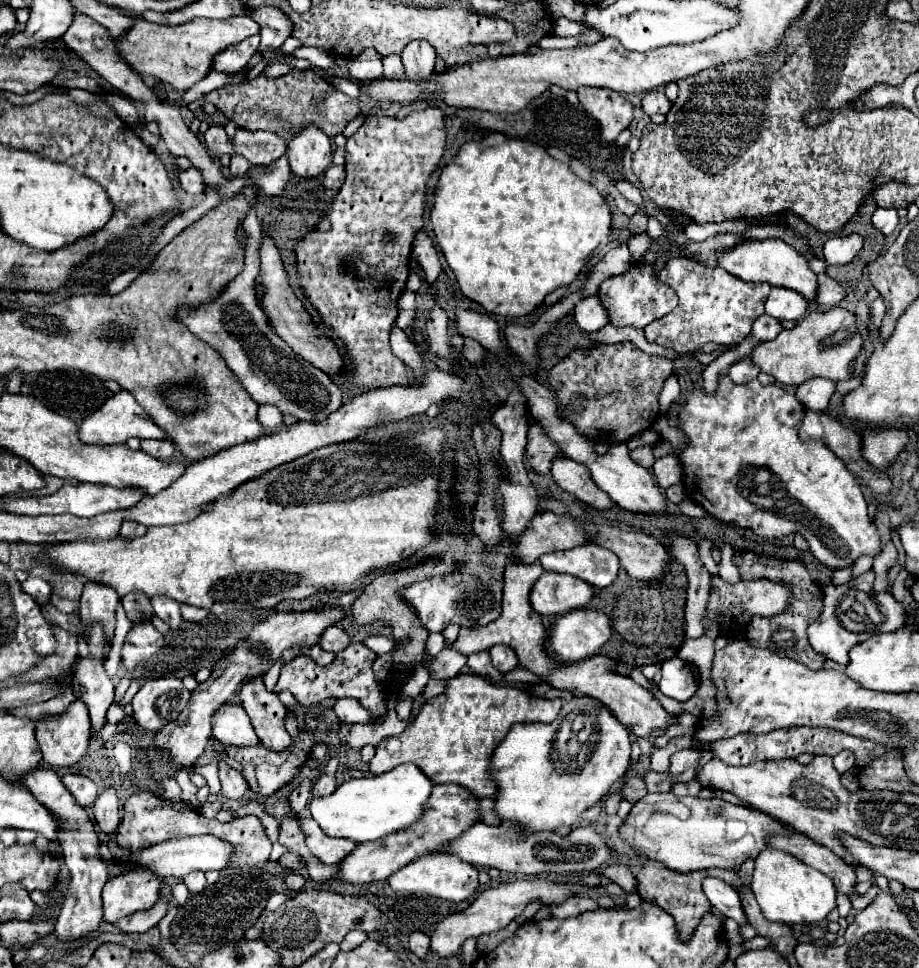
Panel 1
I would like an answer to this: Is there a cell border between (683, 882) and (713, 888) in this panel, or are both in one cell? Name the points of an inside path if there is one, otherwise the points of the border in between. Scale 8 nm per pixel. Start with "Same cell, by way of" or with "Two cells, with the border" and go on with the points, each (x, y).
Two cells, with the border (712, 911), (711, 903), (704, 895), (704, 890), (702, 889), (702, 881), (706, 877), (723, 879), (737, 890)

